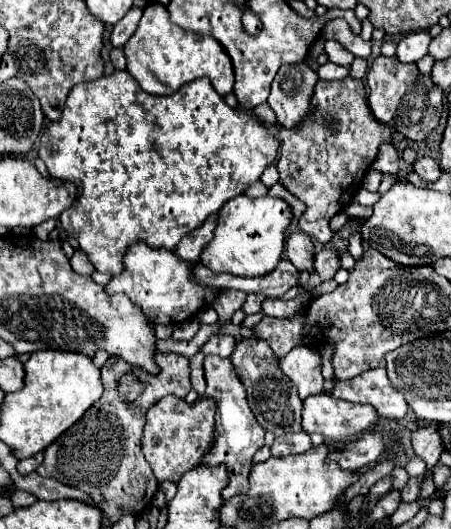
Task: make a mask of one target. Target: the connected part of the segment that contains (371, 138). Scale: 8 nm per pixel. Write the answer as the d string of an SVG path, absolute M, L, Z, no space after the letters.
M345 77L341 81L317 81L315 95L311 99L311 111L299 131L287 131L285 127L279 127L275 113L267 103L257 105L253 111L263 123L275 125L279 129L279 181L289 193L307 205L307 211L299 219L299 227L315 241L329 243L333 237L333 231L329 229L331 217L343 211L355 199L361 179L377 157L379 145L389 141L391 127L381 125L373 117L365 101L365 87L361 79L353 77Z

